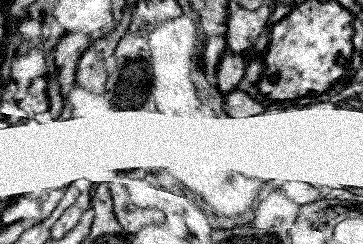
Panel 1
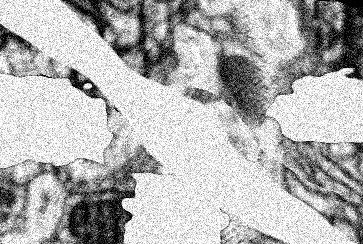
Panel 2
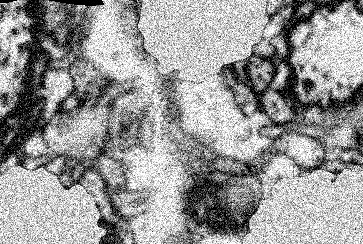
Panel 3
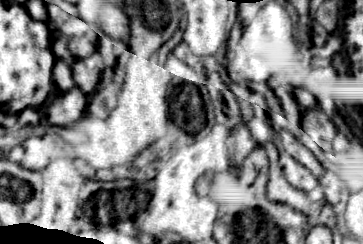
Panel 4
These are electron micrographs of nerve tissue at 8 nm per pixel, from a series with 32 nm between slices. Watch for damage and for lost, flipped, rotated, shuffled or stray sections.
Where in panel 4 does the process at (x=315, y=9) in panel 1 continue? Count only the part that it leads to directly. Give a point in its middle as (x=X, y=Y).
(x=7, y=55)

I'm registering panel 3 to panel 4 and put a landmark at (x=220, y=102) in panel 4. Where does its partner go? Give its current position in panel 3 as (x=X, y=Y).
(x=131, y=124)

